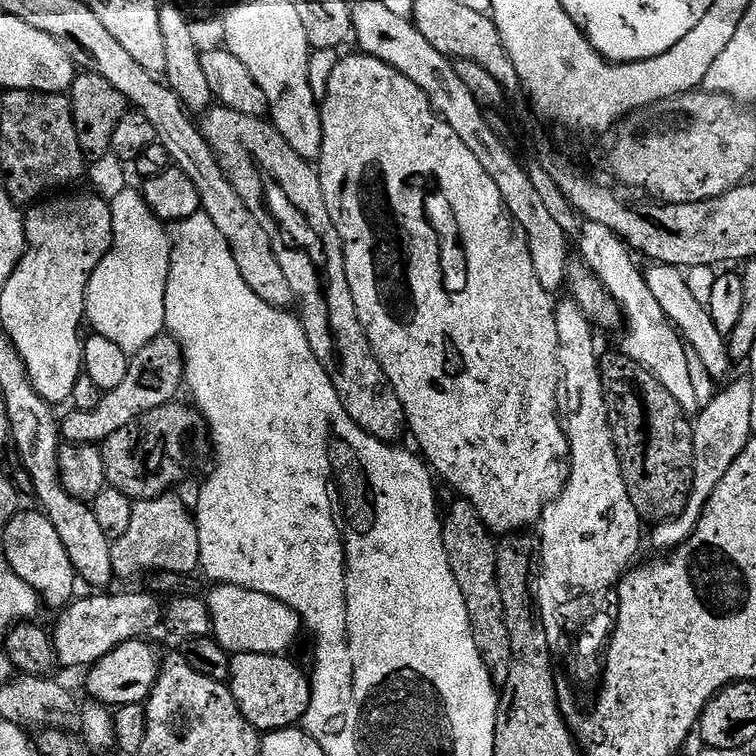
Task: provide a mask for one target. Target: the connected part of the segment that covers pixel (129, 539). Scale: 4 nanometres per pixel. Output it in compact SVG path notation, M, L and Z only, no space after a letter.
M165 494L153 500L133 503L130 526L126 534L111 541L112 575L136 576L139 572L184 572L192 574L200 568L200 543L193 513L176 494Z

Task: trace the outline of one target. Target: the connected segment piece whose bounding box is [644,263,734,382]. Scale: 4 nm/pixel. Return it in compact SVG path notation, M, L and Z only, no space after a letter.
M653 263L649 268L652 269L644 272L644 280L650 286L650 294L654 294L658 306L662 306L666 318L680 333L685 345L691 349L694 355L702 358L706 370L710 370L710 378L717 382L727 381L729 379L728 371L734 367L734 364L728 356L726 338L718 330L718 326L714 326L714 318L702 303L701 297L699 300L695 290L688 285L688 280L684 277L687 275L681 269L669 264Z

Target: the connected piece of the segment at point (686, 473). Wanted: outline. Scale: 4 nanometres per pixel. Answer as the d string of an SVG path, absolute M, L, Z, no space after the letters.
M623 351L608 352L599 357L601 382L604 387L605 402L608 407L609 425L612 427L613 441L616 444L617 456L620 459L622 478L633 500L634 508L641 521L655 526L665 520L675 520L682 514L688 501L688 495L694 486L694 438L693 421L689 413L678 406L678 402L670 395L670 390L654 378L638 362L634 362Z

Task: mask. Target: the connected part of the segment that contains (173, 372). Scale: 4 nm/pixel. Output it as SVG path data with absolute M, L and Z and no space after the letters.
M162 334L154 338L141 352L128 361L126 378L122 378L114 390L103 393L100 404L94 410L72 410L68 417L60 420L61 437L69 444L103 445L110 434L118 434L122 426L130 426L142 414L158 410L163 404L177 399L176 391L184 384L184 349L173 336Z

